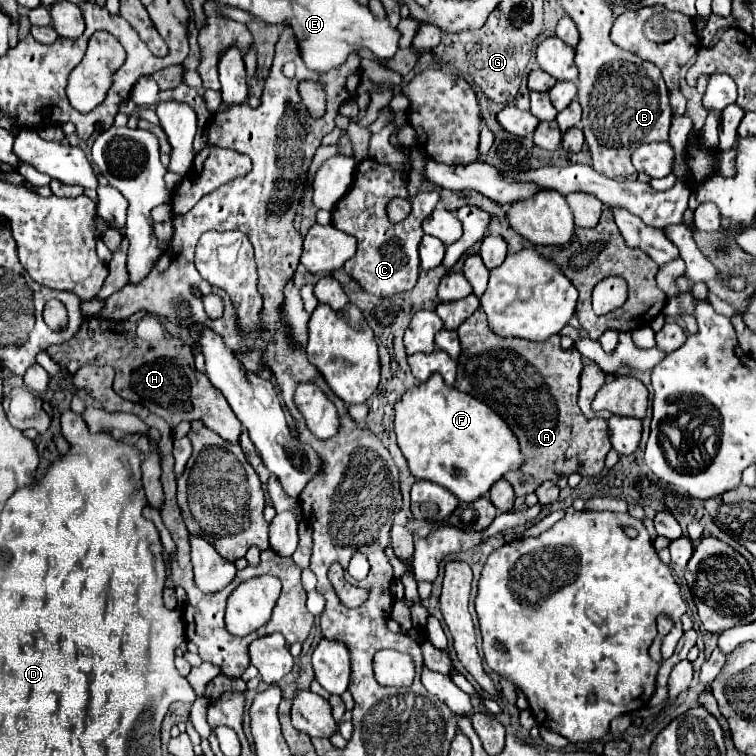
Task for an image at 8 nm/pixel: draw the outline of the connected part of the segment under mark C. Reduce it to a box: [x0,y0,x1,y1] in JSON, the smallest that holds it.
[332,158,440,296]

